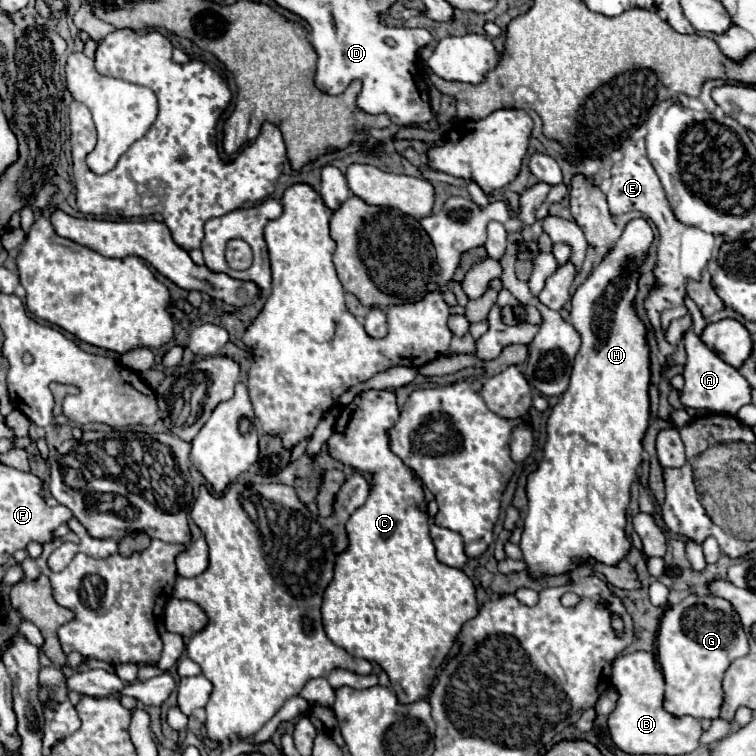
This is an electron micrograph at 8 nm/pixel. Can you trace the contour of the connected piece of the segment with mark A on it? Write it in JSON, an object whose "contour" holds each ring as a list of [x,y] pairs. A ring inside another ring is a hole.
{"contour":[[[686,330],[684,336],[686,346],[686,364],[684,364],[684,388],[682,388],[682,404],[690,408],[706,408],[716,414],[734,416],[742,406],[752,402],[752,386],[750,382],[730,364],[720,360],[696,334],[694,330]]]}

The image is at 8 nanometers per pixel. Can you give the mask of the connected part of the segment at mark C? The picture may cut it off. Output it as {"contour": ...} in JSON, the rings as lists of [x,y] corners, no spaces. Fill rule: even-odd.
{"contour":[[[370,390],[370,392],[364,392],[364,394],[358,394],[354,398],[352,404],[348,404],[344,408],[344,412],[338,416],[336,424],[334,424],[334,434],[328,438],[328,454],[342,462],[344,466],[352,468],[352,470],[358,470],[358,472],[364,472],[370,476],[370,494],[368,494],[368,500],[364,506],[360,506],[346,522],[346,534],[348,534],[348,548],[342,552],[342,554],[336,554],[336,564],[334,564],[334,578],[332,582],[328,584],[328,588],[324,590],[324,600],[322,600],[322,622],[324,622],[324,630],[326,630],[326,636],[340,648],[344,648],[348,654],[352,656],[358,656],[358,658],[366,658],[370,662],[378,662],[384,672],[388,674],[396,694],[398,694],[398,700],[408,704],[408,702],[416,702],[416,700],[422,700],[428,696],[430,688],[432,688],[432,682],[434,682],[434,676],[432,676],[432,670],[438,668],[446,654],[450,652],[460,628],[464,622],[468,622],[472,616],[476,616],[478,612],[478,604],[476,604],[476,596],[474,596],[474,584],[472,580],[458,568],[450,568],[446,564],[442,564],[438,558],[436,558],[436,550],[434,550],[434,544],[430,540],[430,530],[428,530],[428,514],[420,510],[420,502],[424,500],[424,486],[422,486],[422,480],[416,476],[416,472],[412,468],[408,468],[396,454],[392,454],[392,450],[388,448],[388,440],[386,440],[386,430],[390,426],[394,426],[400,418],[400,410],[398,410],[398,404],[396,404],[396,394],[392,390]]]}

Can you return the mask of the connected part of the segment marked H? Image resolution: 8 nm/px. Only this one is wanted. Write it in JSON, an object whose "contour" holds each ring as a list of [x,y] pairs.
{"contour":[[[634,218],[626,224],[622,236],[612,250],[598,262],[590,276],[576,288],[572,296],[570,324],[582,338],[576,354],[570,386],[552,408],[546,430],[548,440],[544,458],[536,472],[528,476],[528,510],[522,532],[522,554],[532,576],[566,574],[576,558],[596,558],[602,564],[618,564],[628,552],[630,542],[624,534],[626,506],[630,502],[630,486],[636,480],[642,462],[642,438],[650,416],[650,344],[648,328],[634,308],[638,294],[640,268],[646,262],[654,232],[644,218]]]}

